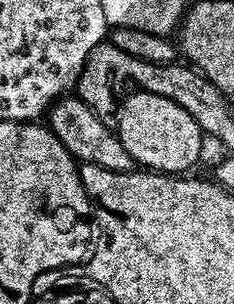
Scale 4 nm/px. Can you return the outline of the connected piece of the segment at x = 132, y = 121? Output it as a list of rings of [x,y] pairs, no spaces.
[[[131,91],[118,109],[116,133],[134,159],[135,165],[146,170],[163,174],[186,174],[202,156],[204,133],[196,118],[192,118],[188,110],[176,106],[176,102],[160,94]]]

